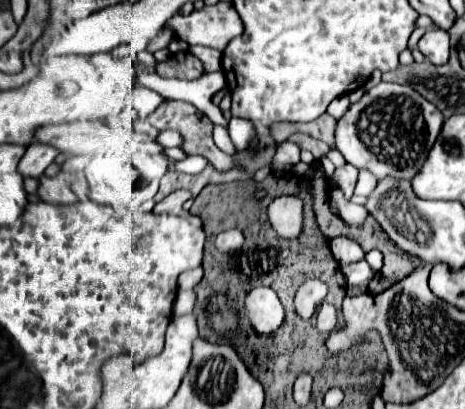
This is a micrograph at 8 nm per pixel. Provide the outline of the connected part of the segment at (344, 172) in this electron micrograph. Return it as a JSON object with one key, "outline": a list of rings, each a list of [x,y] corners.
{"outline":[[[349,163],[343,167],[337,167],[334,171],[333,180],[337,181],[337,185],[343,189],[345,197],[349,199],[353,195],[353,187],[357,181],[357,169]]]}

